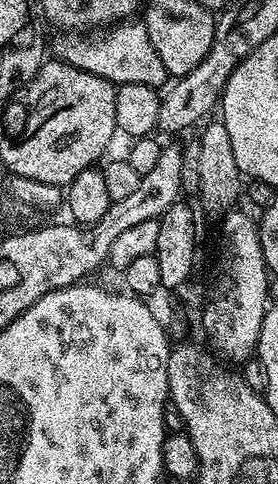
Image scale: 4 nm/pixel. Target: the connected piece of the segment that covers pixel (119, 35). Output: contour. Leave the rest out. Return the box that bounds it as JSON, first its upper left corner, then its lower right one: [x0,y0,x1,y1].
[52,20,168,88]

